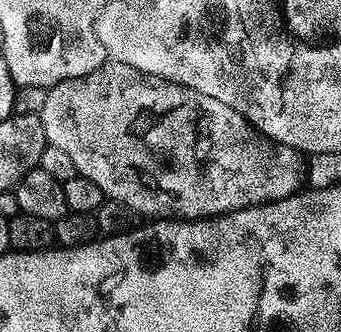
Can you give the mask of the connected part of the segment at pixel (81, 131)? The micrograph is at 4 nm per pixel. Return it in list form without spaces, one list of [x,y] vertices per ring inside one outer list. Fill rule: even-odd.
[[[106,60],[95,72],[87,72],[87,76],[79,76],[75,80],[63,80],[47,89],[47,101],[41,109],[41,123],[45,133],[45,141],[50,146],[67,152],[67,157],[75,163],[78,175],[99,184],[106,199],[131,208],[138,216],[149,220],[196,220],[199,218],[215,218],[219,214],[230,214],[236,210],[245,210],[249,206],[262,206],[265,202],[278,202],[287,196],[298,193],[305,179],[306,159],[301,151],[287,144],[279,144],[266,134],[261,134],[235,108],[227,108],[220,100],[211,96],[203,96],[203,92],[195,92],[195,88],[183,88],[171,80],[163,80],[159,76],[151,76],[139,72],[139,68],[131,68],[131,64]]]

